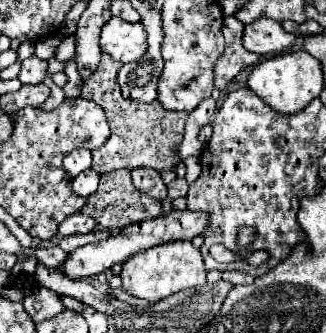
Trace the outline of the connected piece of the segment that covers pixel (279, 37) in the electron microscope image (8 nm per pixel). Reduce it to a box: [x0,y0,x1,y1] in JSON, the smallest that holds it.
[243,17,295,55]

